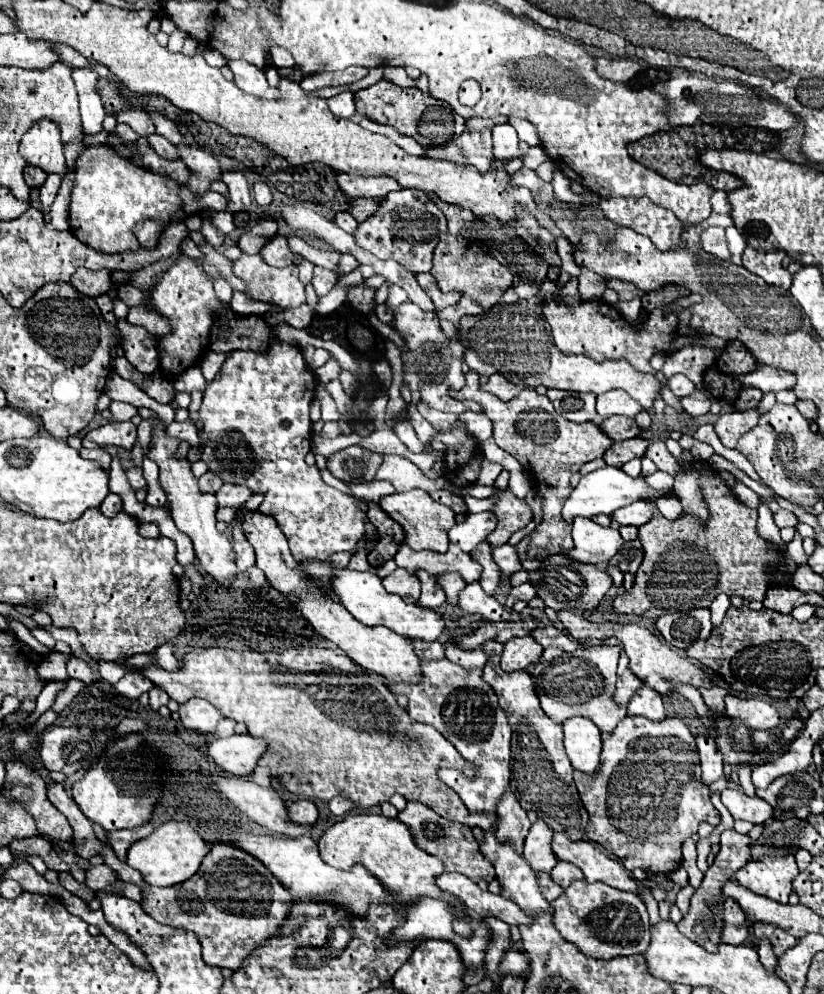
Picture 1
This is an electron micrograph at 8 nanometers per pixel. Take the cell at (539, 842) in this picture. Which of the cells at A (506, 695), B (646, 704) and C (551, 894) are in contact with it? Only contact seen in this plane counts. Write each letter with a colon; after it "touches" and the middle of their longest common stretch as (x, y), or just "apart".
A: touches (547, 824)
B: apart
C: touches (542, 871)

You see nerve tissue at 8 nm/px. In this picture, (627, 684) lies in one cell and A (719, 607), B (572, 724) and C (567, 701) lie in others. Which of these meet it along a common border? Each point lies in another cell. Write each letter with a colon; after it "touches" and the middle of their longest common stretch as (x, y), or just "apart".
A: apart
B: apart
C: touches (615, 683)

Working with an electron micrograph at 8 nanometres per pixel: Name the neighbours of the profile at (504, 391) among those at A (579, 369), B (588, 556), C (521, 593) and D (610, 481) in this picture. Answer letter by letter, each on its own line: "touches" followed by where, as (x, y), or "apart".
A: touches (500, 373)
B: apart
C: apart
D: apart

